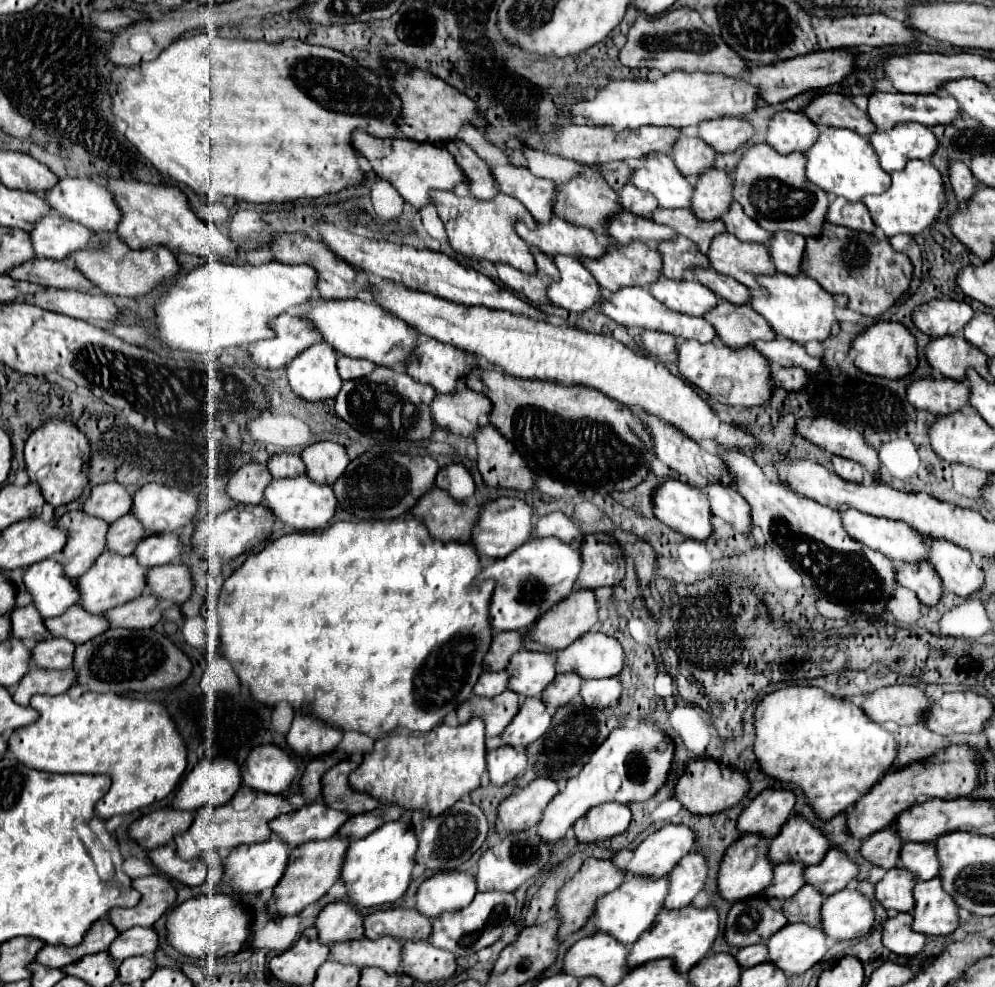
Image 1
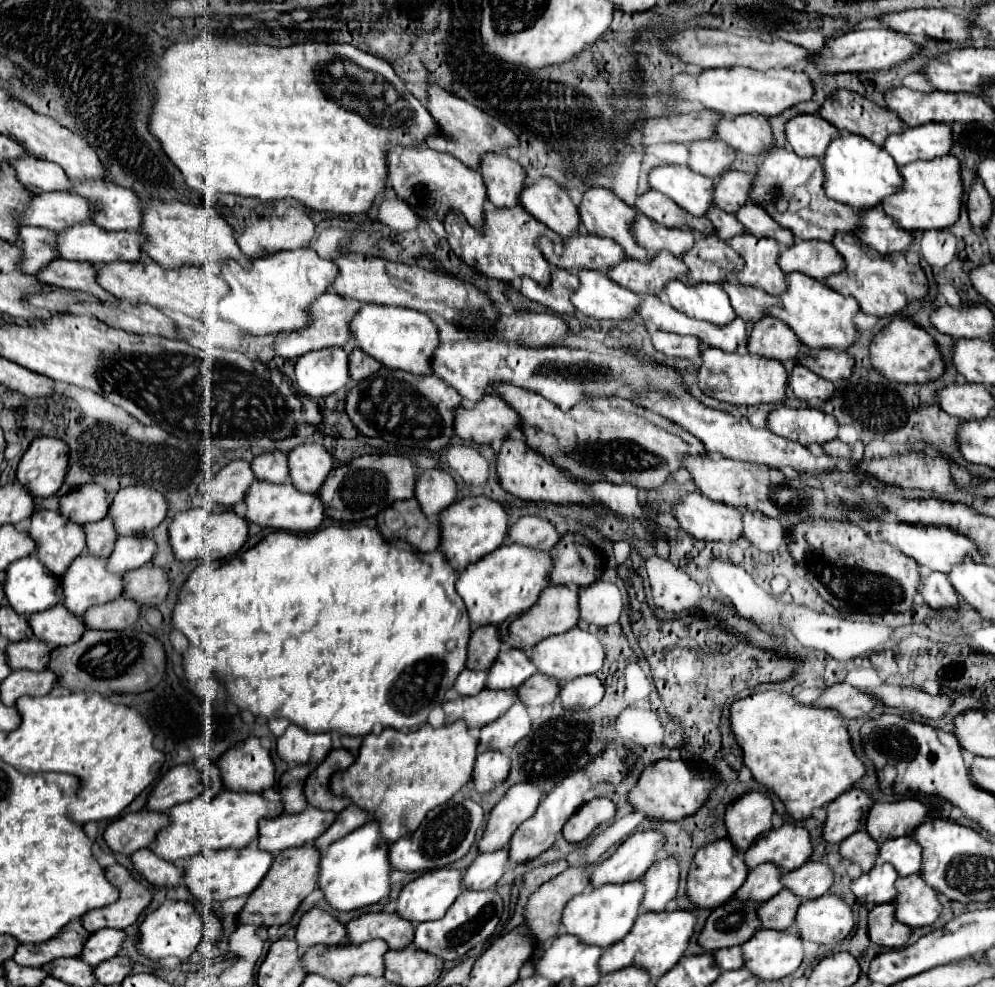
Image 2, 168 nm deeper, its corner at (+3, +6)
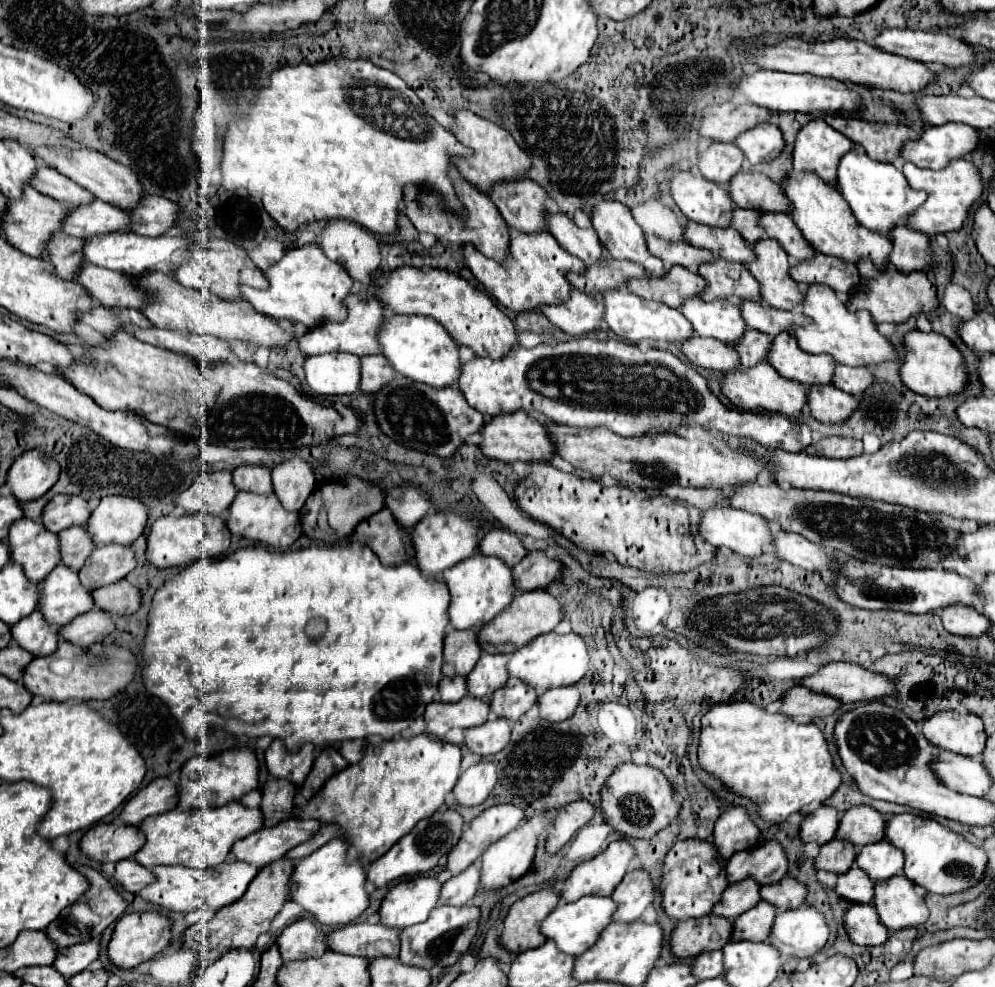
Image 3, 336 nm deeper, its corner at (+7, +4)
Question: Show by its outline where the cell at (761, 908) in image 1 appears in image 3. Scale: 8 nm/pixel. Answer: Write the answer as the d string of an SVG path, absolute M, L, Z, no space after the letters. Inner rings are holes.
M699 917L677 923L671 931L669 945L675 957L679 959L693 959L701 951L723 949L725 943L731 939L733 925L725 917Z

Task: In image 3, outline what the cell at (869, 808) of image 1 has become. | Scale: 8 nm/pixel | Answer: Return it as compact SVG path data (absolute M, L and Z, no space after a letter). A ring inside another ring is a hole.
M821 805L819 809L815 809L813 813L803 817L801 829L799 829L801 841L805 841L805 843L815 841L819 845L829 843L835 837L835 831L839 827L839 819L841 819L841 815L833 807Z

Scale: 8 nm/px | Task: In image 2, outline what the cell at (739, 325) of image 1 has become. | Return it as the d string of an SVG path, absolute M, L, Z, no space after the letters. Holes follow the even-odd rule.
M763 315L747 329L747 351L777 361L795 361L803 355L795 333L771 315Z

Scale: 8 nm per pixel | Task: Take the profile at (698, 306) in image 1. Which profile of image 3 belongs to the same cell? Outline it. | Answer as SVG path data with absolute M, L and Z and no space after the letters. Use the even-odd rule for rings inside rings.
M693 297L685 301L681 313L689 319L699 337L711 337L727 345L739 341L741 333L747 329L741 317L741 309L729 299L705 303L699 297Z

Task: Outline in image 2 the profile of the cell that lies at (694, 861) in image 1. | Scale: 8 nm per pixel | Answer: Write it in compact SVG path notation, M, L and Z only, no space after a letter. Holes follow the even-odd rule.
M665 857L643 875L645 883L645 899L643 909L647 911L663 911L665 905L675 899L679 887L679 863L673 857Z

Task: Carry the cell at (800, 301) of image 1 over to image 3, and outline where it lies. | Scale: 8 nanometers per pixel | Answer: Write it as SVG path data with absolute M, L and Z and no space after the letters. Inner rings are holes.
M809 285L805 293L803 313L809 317L805 327L797 327L797 343L807 353L829 353L835 357L837 363L851 365L851 367L875 367L885 361L897 361L897 351L893 343L883 337L873 317L867 311L849 313L847 305L835 295L835 291L827 285Z

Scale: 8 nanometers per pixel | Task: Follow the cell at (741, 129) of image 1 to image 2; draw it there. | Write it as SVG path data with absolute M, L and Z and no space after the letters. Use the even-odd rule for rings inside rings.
M757 113L719 119L715 123L715 137L743 153L761 153L773 141L769 121Z

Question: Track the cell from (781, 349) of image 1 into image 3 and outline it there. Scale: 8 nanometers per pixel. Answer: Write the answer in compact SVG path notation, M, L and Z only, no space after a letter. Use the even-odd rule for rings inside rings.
M837 365L833 375L833 385L845 393L861 395L869 385L873 385L873 373L867 367Z

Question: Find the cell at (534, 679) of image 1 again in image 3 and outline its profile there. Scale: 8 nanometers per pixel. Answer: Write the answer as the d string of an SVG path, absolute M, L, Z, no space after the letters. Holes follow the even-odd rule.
M483 653L477 665L473 667L473 673L469 673L467 677L467 693L471 697L489 699L493 691L501 689L509 679L507 661L509 661L509 655Z

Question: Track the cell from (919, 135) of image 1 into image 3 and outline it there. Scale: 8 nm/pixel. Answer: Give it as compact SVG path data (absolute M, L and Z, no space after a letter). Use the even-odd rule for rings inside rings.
M931 125L925 129L925 133L921 133L917 141L907 141L903 145L901 157L915 163L917 167L943 169L949 165L949 161L973 153L977 149L977 143L979 131L969 125Z

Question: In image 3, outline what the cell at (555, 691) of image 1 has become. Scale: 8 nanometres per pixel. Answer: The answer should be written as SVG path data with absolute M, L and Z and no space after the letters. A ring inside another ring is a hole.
M511 677L505 689L493 693L489 705L493 705L493 713L497 717L505 717L507 721L517 721L525 711L529 711L537 701L537 691L527 687L521 679Z

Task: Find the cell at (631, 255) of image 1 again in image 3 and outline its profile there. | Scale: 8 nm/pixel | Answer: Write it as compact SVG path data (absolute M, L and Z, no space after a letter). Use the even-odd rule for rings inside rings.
M671 267L661 279L633 279L627 283L629 291L643 297L661 301L669 307L681 307L681 301L697 297L705 289L705 279L699 273L693 273L685 267Z

